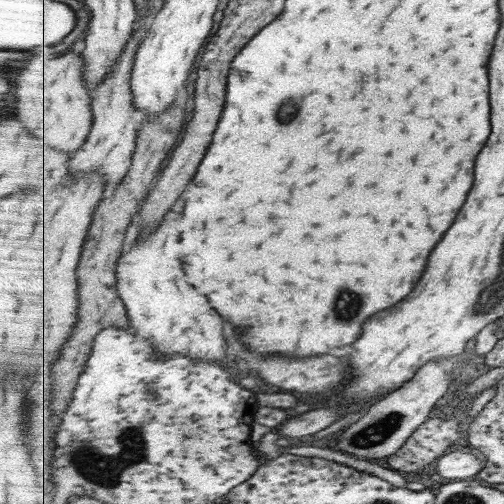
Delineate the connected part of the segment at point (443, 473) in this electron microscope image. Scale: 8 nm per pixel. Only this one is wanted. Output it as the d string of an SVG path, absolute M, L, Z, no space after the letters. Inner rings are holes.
M460 447L438 459L436 471L446 482L471 480L485 468L485 464L481 458Z

